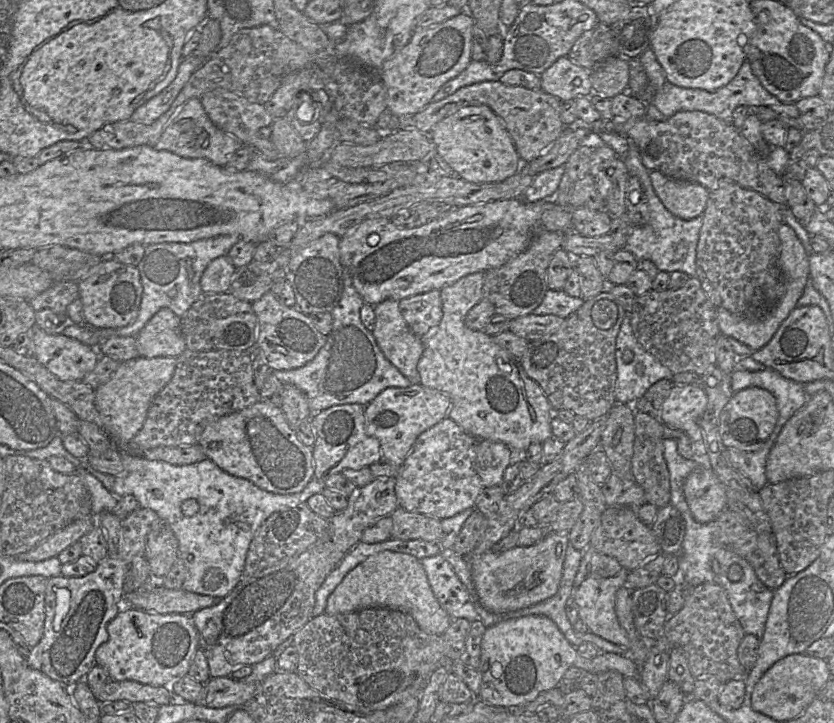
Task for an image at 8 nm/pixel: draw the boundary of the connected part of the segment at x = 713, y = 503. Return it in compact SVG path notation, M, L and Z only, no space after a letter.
M699 466L692 471L684 482L683 492L698 523L715 520L727 507L724 486L710 466Z

